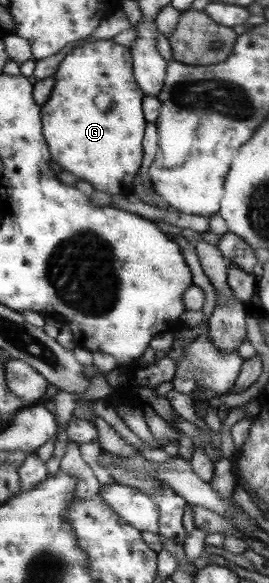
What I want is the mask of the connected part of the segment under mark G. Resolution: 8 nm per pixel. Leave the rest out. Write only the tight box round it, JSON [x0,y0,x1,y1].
[42,40,147,195]

